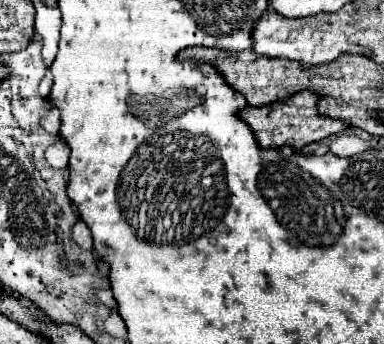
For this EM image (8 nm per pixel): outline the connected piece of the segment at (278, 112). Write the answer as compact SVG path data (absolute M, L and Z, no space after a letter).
M304 89L304 91L294 93L294 97L288 97L286 101L270 103L264 107L244 107L240 111L240 115L242 115L242 121L252 129L252 133L262 149L292 147L298 151L312 141L320 141L320 139L340 133L348 127L346 123L342 123L338 119L330 119L330 117L320 115L316 111L316 103L318 103L318 95Z

